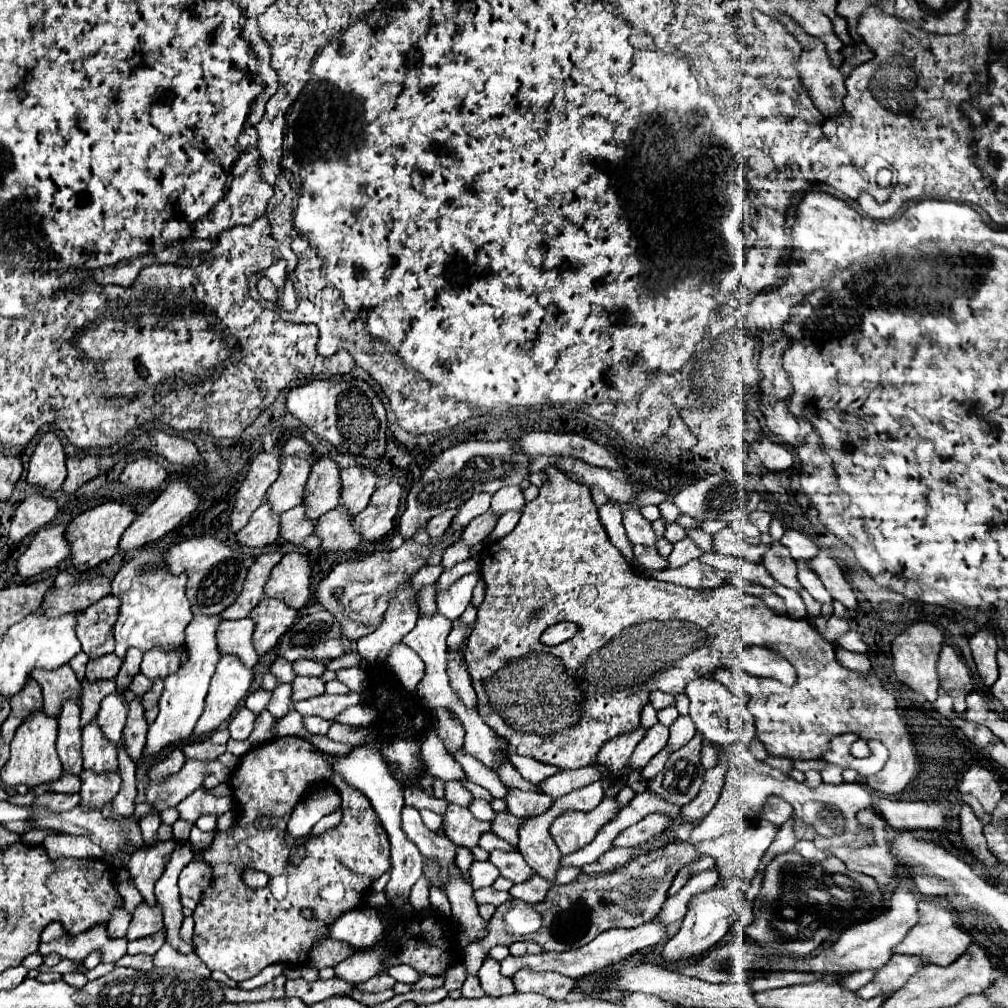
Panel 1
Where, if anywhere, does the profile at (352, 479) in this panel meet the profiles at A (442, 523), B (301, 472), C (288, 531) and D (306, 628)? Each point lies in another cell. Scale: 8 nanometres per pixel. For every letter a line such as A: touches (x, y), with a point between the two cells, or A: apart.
A: apart
B: apart
C: apart
D: apart

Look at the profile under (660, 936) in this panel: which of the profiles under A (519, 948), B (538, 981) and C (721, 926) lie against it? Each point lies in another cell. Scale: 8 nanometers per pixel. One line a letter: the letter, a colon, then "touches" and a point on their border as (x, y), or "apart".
A: touches (525, 954)
B: touches (545, 971)
C: touches (671, 937)

